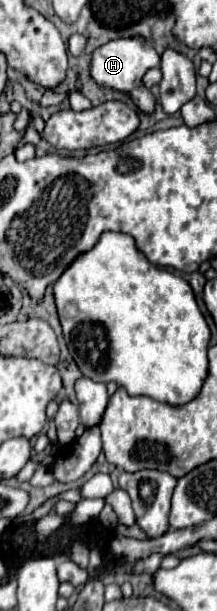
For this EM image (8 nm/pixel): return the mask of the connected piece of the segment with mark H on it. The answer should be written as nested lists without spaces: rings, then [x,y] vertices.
[[[129,37],[129,39],[115,39],[109,41],[101,47],[97,47],[91,55],[91,79],[101,85],[101,87],[109,87],[121,93],[127,93],[131,97],[131,101],[145,113],[151,113],[155,109],[155,97],[153,93],[143,85],[143,75],[157,67],[161,63],[157,51],[153,49],[153,45],[141,37]]]

